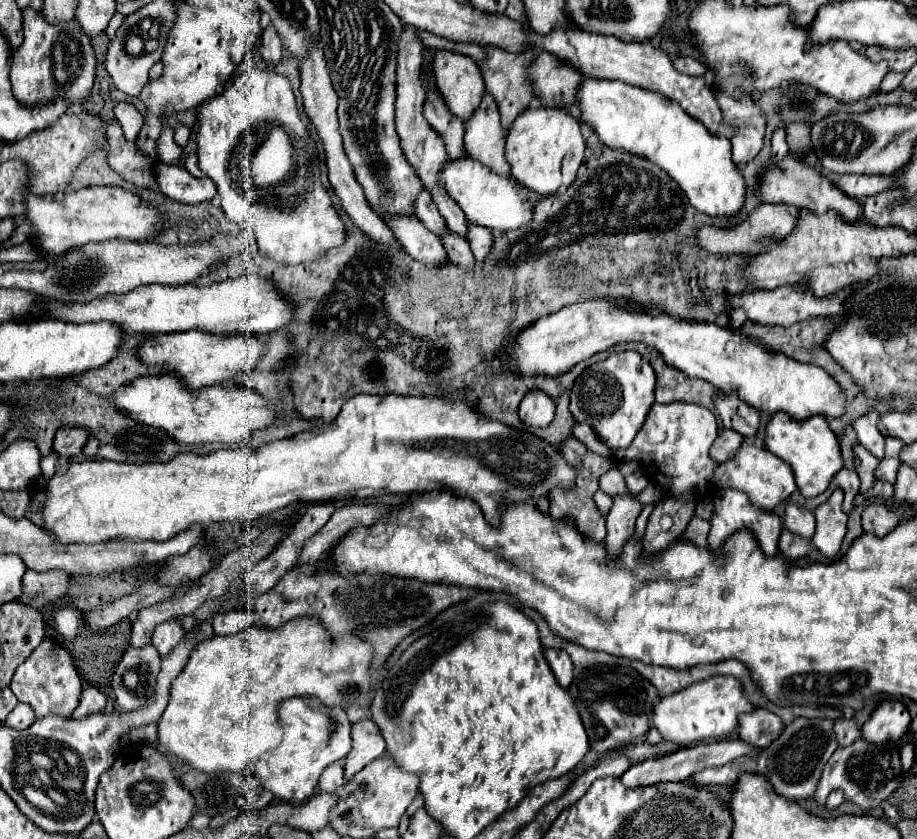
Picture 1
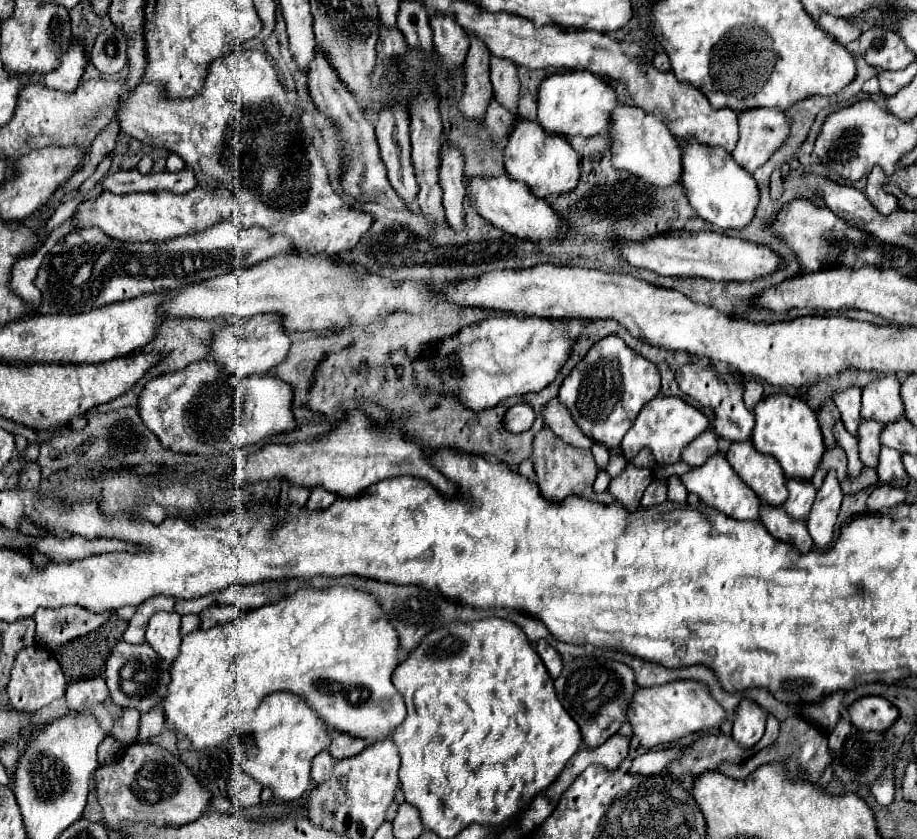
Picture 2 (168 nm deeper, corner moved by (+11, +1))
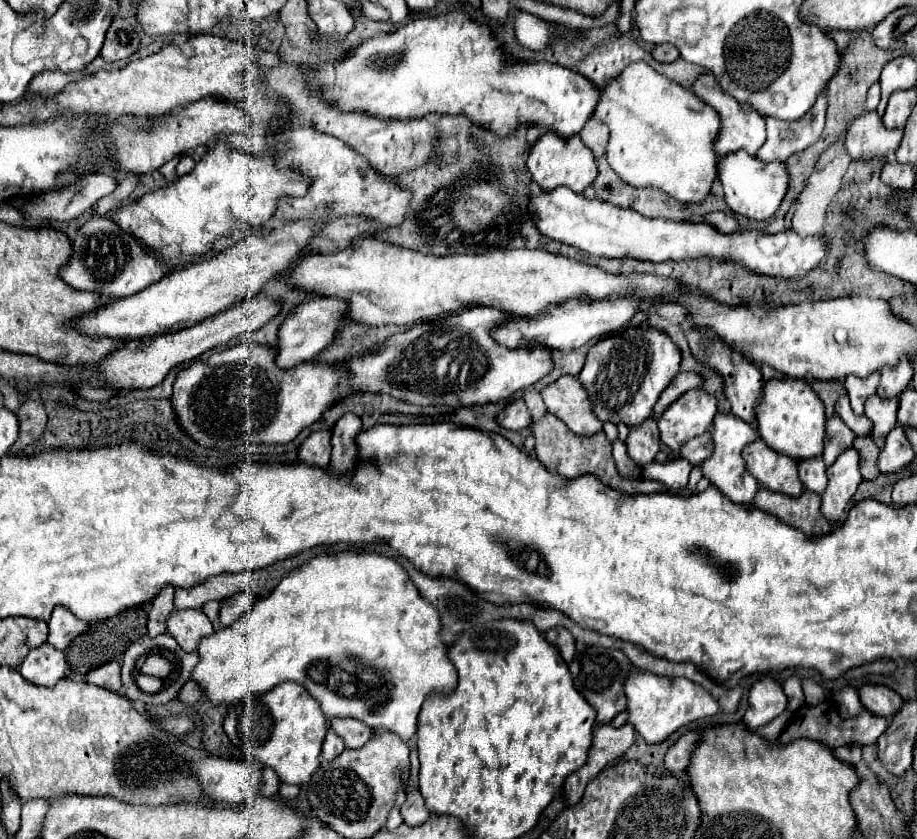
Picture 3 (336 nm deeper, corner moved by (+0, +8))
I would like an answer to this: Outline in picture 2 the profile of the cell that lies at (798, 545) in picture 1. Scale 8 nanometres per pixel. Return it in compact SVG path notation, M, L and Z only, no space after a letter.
M762 505L760 507L760 521L768 529L768 533L788 545L794 545L800 553L808 553L812 549L812 539L806 531L804 521L794 521L790 519L782 507L770 507Z

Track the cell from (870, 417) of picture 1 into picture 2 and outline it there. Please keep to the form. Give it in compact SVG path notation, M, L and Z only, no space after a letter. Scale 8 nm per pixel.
M850 387L850 389L832 397L840 415L842 415L842 423L850 435L858 435L858 425L862 421L862 417L860 417L860 395L862 395L862 391L858 387Z

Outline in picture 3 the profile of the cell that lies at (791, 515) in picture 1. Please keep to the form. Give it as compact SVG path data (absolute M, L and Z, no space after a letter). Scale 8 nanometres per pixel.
M807 458L807 460L799 460L799 478L805 486L805 490L809 492L823 492L825 484L827 484L827 474L825 474L825 464L823 458Z

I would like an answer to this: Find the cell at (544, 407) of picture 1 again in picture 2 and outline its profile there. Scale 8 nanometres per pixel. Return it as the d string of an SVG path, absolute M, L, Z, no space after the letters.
M516 403L506 411L504 427L512 433L522 433L522 431L528 431L532 427L534 419L536 419L536 411L532 405Z

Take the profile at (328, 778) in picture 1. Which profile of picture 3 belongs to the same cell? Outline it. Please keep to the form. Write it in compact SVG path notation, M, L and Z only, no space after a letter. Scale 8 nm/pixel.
M329 730L327 736L325 736L325 742L323 742L321 758L323 758L325 762L329 762L329 760L337 758L343 750L345 750L345 742L341 740L341 736L337 736L333 730Z

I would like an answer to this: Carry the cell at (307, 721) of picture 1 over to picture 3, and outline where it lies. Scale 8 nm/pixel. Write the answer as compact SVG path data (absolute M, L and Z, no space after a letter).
M281 682L275 688L271 688L269 692L261 694L255 706L255 696L245 696L245 700L241 700L239 704L231 706L225 720L223 720L223 728L225 734L229 736L229 740L245 754L253 756L255 760L259 760L263 766L273 768L281 782L285 784L305 784L309 782L309 776L319 768L319 754L321 754L321 746L327 734L327 720L317 704L317 700L313 700L313 696L309 696L309 692L305 692L305 688L301 684L295 682Z

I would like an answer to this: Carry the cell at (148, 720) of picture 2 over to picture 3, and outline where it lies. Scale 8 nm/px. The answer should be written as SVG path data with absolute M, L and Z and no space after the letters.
M189 680L181 692L179 692L179 698L185 702L185 704L195 704L197 700L203 698L203 692L201 692L201 686L195 682L195 680Z

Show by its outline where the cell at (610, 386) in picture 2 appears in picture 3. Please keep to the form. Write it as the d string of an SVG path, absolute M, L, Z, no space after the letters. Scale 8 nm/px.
M629 326L625 332L621 330L615 336L599 340L595 346L591 346L579 380L585 386L593 402L593 412L599 420L609 420L615 424L625 422L627 426L633 426L645 422L651 416L661 392L679 372L679 364L681 350L669 334L657 328Z

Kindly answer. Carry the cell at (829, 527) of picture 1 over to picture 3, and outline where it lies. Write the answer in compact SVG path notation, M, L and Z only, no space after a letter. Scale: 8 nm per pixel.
M847 448L845 452L841 452L835 464L827 468L827 476L829 484L821 494L821 512L827 520L839 520L847 502L863 480L859 472L859 452L855 448Z

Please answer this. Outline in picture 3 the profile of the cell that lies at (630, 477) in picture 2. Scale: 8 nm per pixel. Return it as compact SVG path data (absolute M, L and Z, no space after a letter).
M647 418L639 426L629 428L629 436L625 440L629 456L635 460L637 466L645 466L655 460L655 454L659 452L659 428L653 418Z

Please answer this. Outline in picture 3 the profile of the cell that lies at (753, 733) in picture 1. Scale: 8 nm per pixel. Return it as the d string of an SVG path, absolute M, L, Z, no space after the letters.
M763 676L759 682L753 684L749 692L749 708L745 712L745 724L749 730L757 730L769 724L775 716L779 716L787 706L787 696L783 686L771 678Z

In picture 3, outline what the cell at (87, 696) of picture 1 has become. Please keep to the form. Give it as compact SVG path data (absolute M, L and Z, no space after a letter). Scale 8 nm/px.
M111 660L111 662L107 662L107 664L99 666L99 668L93 668L85 676L85 682L101 686L105 690L119 692L119 688L123 686L123 682L121 682L121 664L117 660Z

